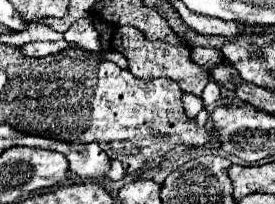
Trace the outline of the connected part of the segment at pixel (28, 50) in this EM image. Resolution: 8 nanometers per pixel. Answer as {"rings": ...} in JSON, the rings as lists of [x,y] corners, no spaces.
{"rings":[[[58,40],[58,42],[30,42],[30,44],[24,44],[20,48],[20,52],[26,56],[26,58],[42,58],[42,56],[48,56],[48,54],[56,54],[64,48],[72,48],[72,44],[68,44],[66,40]]]}

